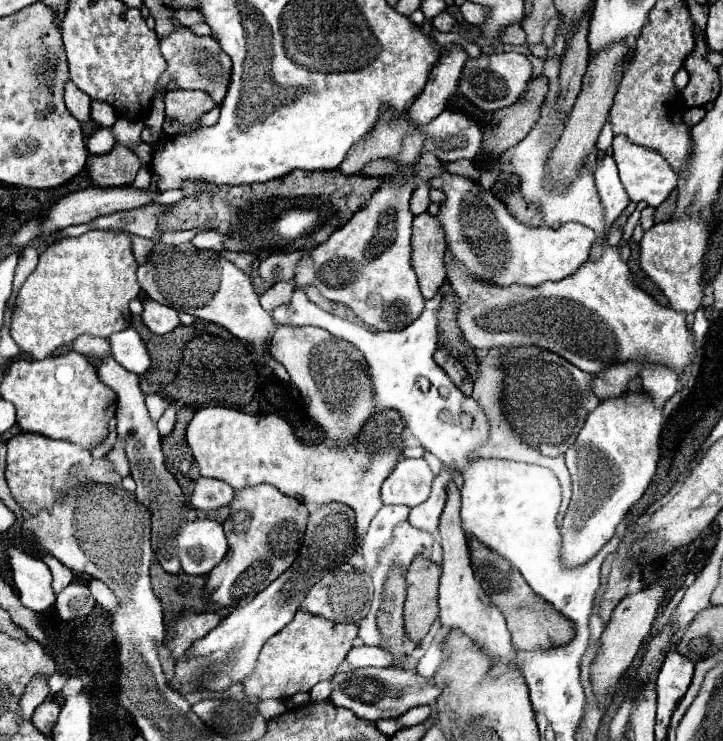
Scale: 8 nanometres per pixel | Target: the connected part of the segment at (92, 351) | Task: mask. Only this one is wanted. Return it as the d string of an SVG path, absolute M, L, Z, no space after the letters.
M79 336L77 340L73 340L73 350L83 354L83 356L99 356L105 358L109 344L105 338L93 338L93 336Z

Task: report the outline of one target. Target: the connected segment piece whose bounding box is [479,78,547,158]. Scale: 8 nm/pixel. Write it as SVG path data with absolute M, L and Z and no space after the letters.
M541 78L533 80L533 98L527 102L515 102L507 108L495 110L493 118L483 126L483 142L479 154L491 158L501 156L505 150L515 146L539 118L539 106L547 94L547 82Z

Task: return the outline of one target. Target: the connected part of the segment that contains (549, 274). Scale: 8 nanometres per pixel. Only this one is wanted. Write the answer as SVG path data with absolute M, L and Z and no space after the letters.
M443 172L439 178L432 178L432 188L445 192L445 202L437 214L449 252L465 264L469 274L479 280L487 280L499 286L523 284L539 286L547 280L561 280L573 276L577 268L589 258L591 244L605 242L589 228L581 224L563 224L559 230L531 228L517 222L491 192L477 186L465 176Z

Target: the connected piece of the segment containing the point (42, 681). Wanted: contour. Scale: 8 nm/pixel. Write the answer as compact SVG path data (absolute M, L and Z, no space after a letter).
M35 674L31 678L31 682L25 688L25 694L19 702L19 714L25 720L31 720L35 708L49 696L49 686L47 686L47 676L43 674Z

